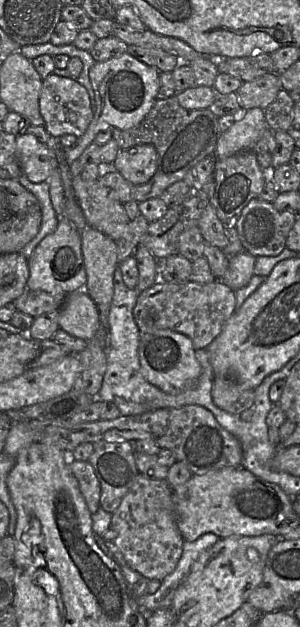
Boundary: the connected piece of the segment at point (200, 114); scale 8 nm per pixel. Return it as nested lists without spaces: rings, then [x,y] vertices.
[[[176,96],[166,99],[157,99],[145,116],[145,118],[135,127],[121,130],[113,129],[112,138],[117,142],[121,149],[127,149],[139,144],[152,144],[158,154],[157,170],[154,176],[144,184],[134,184],[125,179],[117,170],[109,171],[100,176],[98,181],[113,192],[113,198],[125,203],[131,200],[141,202],[150,198],[159,197],[159,195],[170,185],[183,180],[187,172],[197,163],[206,157],[215,157],[217,142],[221,133],[218,126],[218,117],[209,109],[186,109],[182,107]]]

